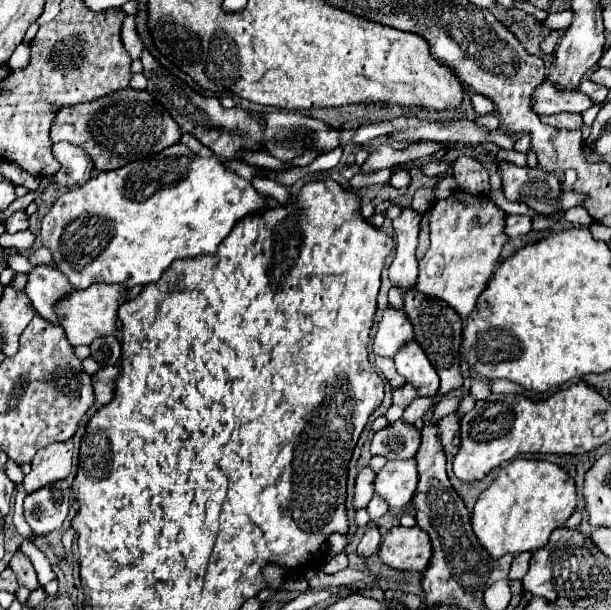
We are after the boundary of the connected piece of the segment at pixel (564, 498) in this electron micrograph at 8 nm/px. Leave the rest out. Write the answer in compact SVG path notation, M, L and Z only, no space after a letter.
M511 460L487 490L475 502L471 526L481 546L491 558L503 554L531 552L549 540L551 532L559 528L575 510L575 484L565 470L547 460Z

